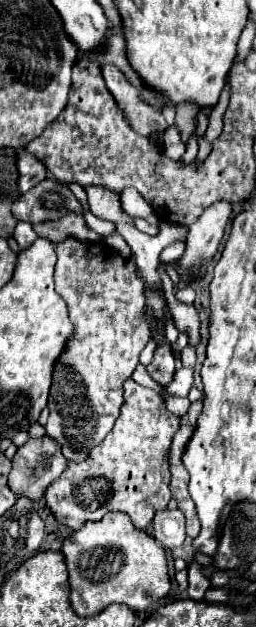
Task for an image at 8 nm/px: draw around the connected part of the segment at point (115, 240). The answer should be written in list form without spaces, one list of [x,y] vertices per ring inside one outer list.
[[[115,234],[115,236],[109,236],[109,238],[105,238],[107,240],[107,244],[111,246],[111,248],[115,248],[123,258],[129,258],[131,256],[131,250],[129,250],[129,246],[127,246],[127,242],[119,236],[119,234]]]

